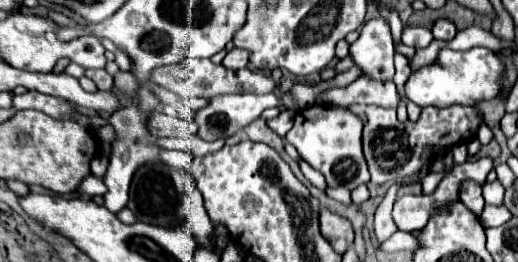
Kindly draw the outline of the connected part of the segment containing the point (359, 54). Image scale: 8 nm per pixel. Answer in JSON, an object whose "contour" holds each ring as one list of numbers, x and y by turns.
{"contour":[[382,18,368,20,362,26,360,38,350,46,350,56,360,66,366,78,392,80,394,76,394,44,388,22]]}

